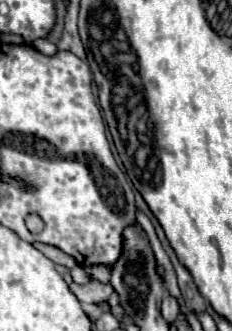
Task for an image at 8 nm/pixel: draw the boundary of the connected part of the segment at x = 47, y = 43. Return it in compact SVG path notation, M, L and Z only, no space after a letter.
M37 39L32 43L32 46L45 55L51 56L58 51L57 46L49 39Z

